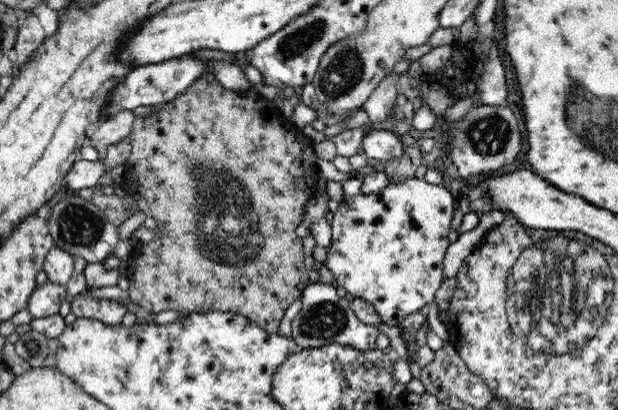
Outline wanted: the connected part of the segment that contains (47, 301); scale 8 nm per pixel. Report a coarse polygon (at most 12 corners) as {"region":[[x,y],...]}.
{"region":[[48,281],[37,287],[27,308],[36,319],[58,314],[66,286]]}

